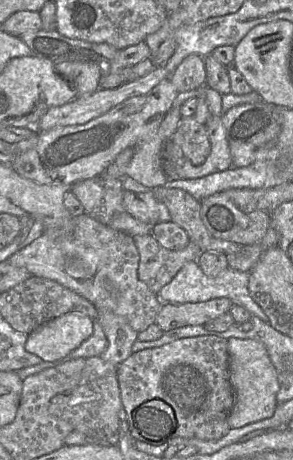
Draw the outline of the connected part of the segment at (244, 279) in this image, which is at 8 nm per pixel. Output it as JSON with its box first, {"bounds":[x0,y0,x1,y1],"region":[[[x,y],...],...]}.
{"bounds":[158,261,268,322],"region":[[[197,261],[186,263],[176,274],[176,276],[158,293],[158,297],[162,303],[197,303],[205,302],[214,298],[228,298],[235,306],[245,308],[252,316],[258,317],[264,322],[268,322],[260,306],[251,298],[249,289],[249,273],[237,270],[226,269],[216,277],[206,276],[201,270]]]}

